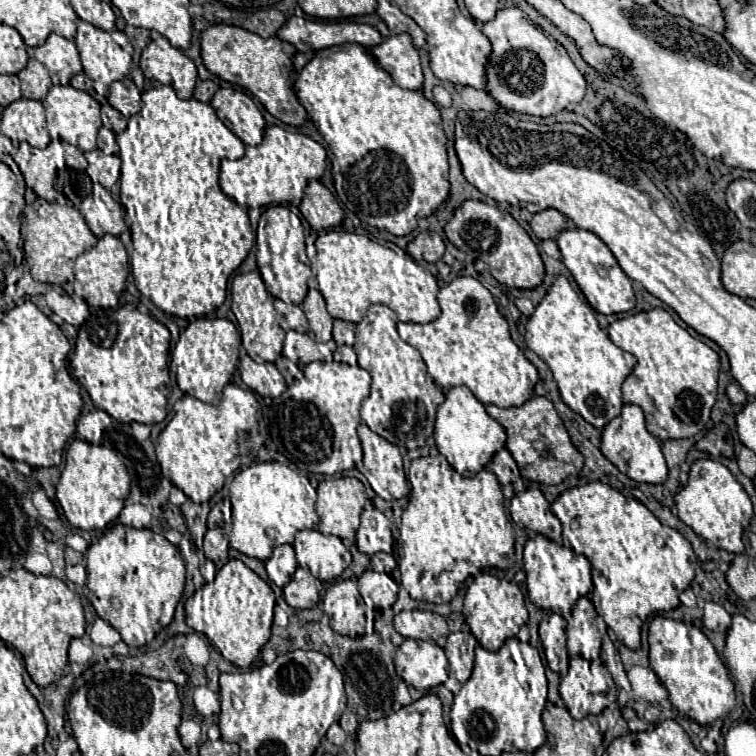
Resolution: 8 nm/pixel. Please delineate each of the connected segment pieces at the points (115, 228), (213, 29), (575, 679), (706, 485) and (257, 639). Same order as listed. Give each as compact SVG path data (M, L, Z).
M99 183L93 185L93 193L79 205L79 211L95 237L103 237L107 233L119 237L123 231L127 231L123 207Z
M215 23L201 33L201 59L205 67L223 81L247 89L273 117L281 119L287 125L303 125L307 111L297 101L291 89L291 71L293 63L281 49L281 39L269 37L261 39L257 33L249 33L235 25Z
M571 657L569 673L561 679L559 693L575 719L599 715L617 701L617 687L611 673L605 667L593 671L591 663L583 657Z
M697 459L691 465L687 485L681 485L675 493L675 507L677 517L689 525L697 537L711 541L715 547L729 553L743 553L745 547L741 535L753 517L753 505L745 489L737 483L725 465L713 459Z
M231 559L217 571L212 582L205 583L187 599L186 623L198 633L207 635L227 661L239 667L249 667L271 637L273 607L275 595L271 587L243 561Z

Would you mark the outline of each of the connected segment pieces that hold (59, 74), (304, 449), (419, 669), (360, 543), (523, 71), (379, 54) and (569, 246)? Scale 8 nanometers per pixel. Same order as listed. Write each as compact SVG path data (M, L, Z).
M55 33L35 49L35 59L47 67L55 85L69 85L71 77L81 71L81 59L75 43Z
M309 363L303 367L303 381L295 381L281 395L281 437L291 461L301 471L335 475L345 469L363 466L363 450L357 434L361 423L359 407L369 395L371 375L347 363Z
M405 639L395 653L397 675L417 691L443 685L449 677L449 661L439 645L429 641Z
M367 501L361 513L361 527L357 531L357 549L361 553L391 553L393 549L393 535L391 535L391 521Z
M499 9L495 19L483 25L483 33L493 45L487 65L489 93L501 107L517 113L549 117L583 99L585 77L575 67L565 47L553 37L547 37L539 25L523 15L521 9Z
M407 33L391 35L383 39L379 45L369 47L379 65L401 85L403 89L419 91L423 85L423 73L419 63L419 53L411 45L411 37Z
M565 229L557 237L557 245L561 249L565 267L571 271L573 279L577 281L579 289L583 291L583 295L587 297L589 305L595 311L611 315L611 313L625 313L635 307L635 293L631 279L623 273L611 249L595 233L587 229Z

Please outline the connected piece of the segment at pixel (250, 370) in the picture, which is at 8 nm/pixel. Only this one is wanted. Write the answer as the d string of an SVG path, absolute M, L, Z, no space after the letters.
M243 357L239 363L243 383L261 397L279 397L285 391L285 379L273 363L255 363L251 357Z

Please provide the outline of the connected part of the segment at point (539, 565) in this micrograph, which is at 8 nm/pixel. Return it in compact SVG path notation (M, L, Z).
M531 535L527 539L523 551L523 562L524 571L527 573L529 599L545 611L561 613L565 619L571 617L571 609L577 603L577 599L589 595L589 591L593 589L591 565L587 557L577 555L573 549L557 545L555 541L543 535Z

